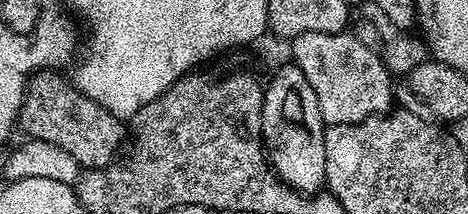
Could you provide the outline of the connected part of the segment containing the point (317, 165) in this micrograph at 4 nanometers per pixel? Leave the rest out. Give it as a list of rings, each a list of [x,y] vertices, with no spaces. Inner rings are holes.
[[[296,66],[281,67],[273,80],[263,87],[261,105],[261,136],[267,159],[281,174],[280,180],[290,188],[306,195],[316,194],[325,182],[325,130],[319,113],[319,103],[306,78]]]

